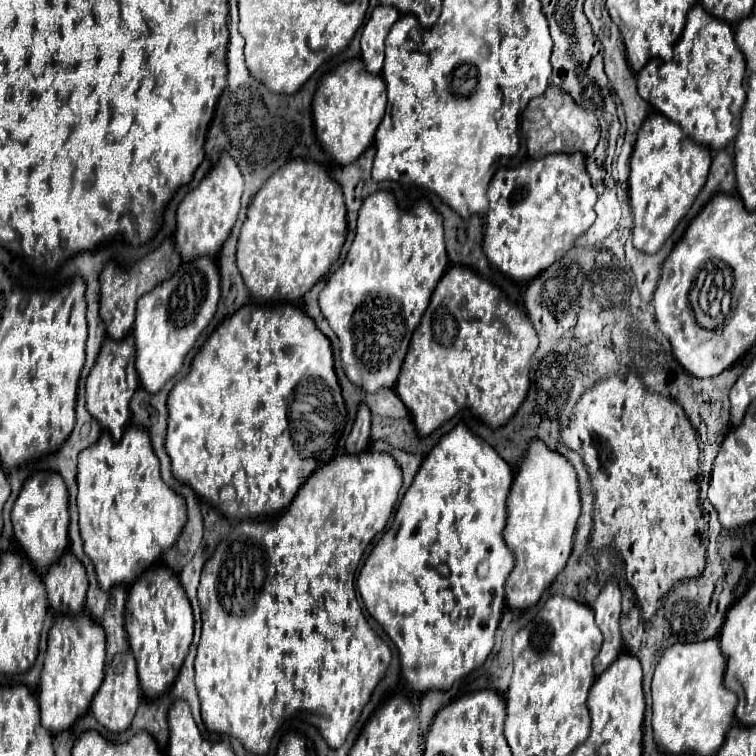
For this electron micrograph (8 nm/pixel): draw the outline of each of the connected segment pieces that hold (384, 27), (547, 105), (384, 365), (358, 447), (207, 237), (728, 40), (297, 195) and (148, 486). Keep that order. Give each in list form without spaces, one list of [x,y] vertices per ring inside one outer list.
[[[377,6],[371,12],[369,22],[363,28],[361,36],[361,58],[369,72],[379,74],[383,68],[383,50],[385,50],[385,38],[391,30],[391,26],[397,22],[399,12],[391,6]]]
[[[549,86],[541,98],[531,100],[527,104],[527,108],[523,110],[521,126],[527,136],[529,156],[533,156],[533,158],[543,158],[543,156],[555,154],[555,152],[591,154],[597,146],[599,132],[601,132],[595,114],[589,114],[583,108],[579,108],[567,92],[563,92],[561,88],[555,88],[555,86]]]
[[[379,190],[363,202],[357,220],[357,234],[347,252],[347,258],[341,268],[331,274],[319,296],[321,312],[341,342],[341,362],[345,376],[355,386],[363,388],[365,392],[395,386],[399,368],[409,348],[409,340],[419,326],[421,316],[429,304],[429,296],[447,266],[449,260],[443,240],[443,218],[427,200],[419,200],[411,208],[403,210],[399,208],[391,190]]]
[[[359,404],[353,430],[351,430],[351,434],[345,442],[345,448],[347,448],[349,454],[359,454],[359,452],[367,450],[367,446],[369,446],[369,426],[371,426],[371,412],[365,404]]]
[[[221,154],[219,162],[201,184],[191,190],[177,208],[177,230],[175,230],[175,246],[183,260],[191,260],[195,256],[217,256],[223,242],[229,238],[237,214],[239,202],[243,194],[243,174],[239,172],[235,160],[229,154]]]
[[[695,4],[685,16],[685,32],[669,50],[653,50],[653,60],[645,64],[637,78],[637,92],[653,104],[669,120],[675,120],[681,110],[687,110],[685,120],[691,120],[693,140],[721,150],[733,142],[741,106],[745,102],[745,58],[733,40],[733,30],[723,20],[707,14],[701,4]]]
[[[291,160],[281,170],[277,170],[251,200],[237,244],[237,268],[251,296],[265,300],[301,302],[305,292],[309,292],[309,288],[313,288],[313,284],[321,280],[337,262],[345,244],[345,234],[347,216],[341,186],[315,160]]]
[[[131,424],[127,430],[125,430],[125,436],[115,442],[107,432],[101,434],[101,440],[97,440],[97,444],[93,444],[93,448],[85,448],[85,452],[81,452],[81,464],[77,464],[77,488],[79,488],[79,494],[77,494],[77,506],[79,506],[79,530],[81,530],[81,538],[83,538],[83,546],[85,546],[85,554],[91,558],[93,566],[95,566],[95,574],[97,574],[97,580],[101,584],[101,588],[111,588],[111,586],[117,586],[117,584],[131,584],[133,580],[137,580],[137,576],[151,566],[151,562],[155,562],[175,540],[177,536],[181,534],[183,526],[185,526],[185,498],[177,492],[173,492],[163,480],[161,480],[161,472],[159,472],[159,458],[155,456],[155,450],[153,450],[153,444],[149,440],[149,432],[145,432],[145,428],[137,428],[135,424]]]

